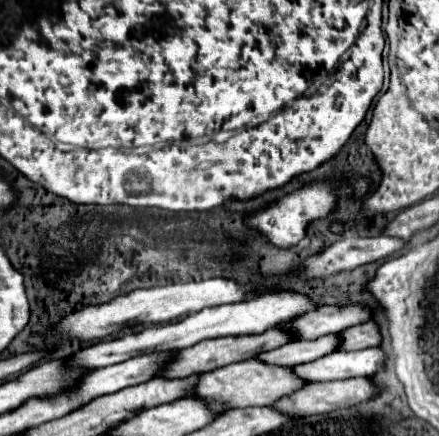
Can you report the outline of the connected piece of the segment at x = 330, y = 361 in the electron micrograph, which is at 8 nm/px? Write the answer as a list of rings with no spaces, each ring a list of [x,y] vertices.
[[[378,347],[362,351],[334,351],[312,363],[292,367],[294,375],[302,381],[334,381],[350,377],[370,377],[380,369],[384,353]]]

